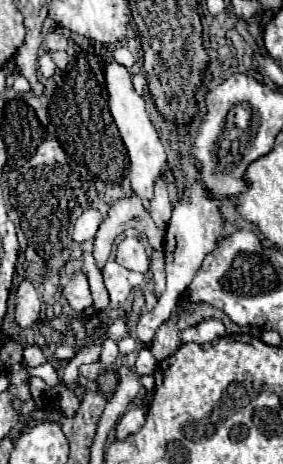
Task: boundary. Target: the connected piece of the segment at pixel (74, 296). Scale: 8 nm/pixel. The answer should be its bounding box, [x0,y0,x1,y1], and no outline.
[64,273,92,311]

